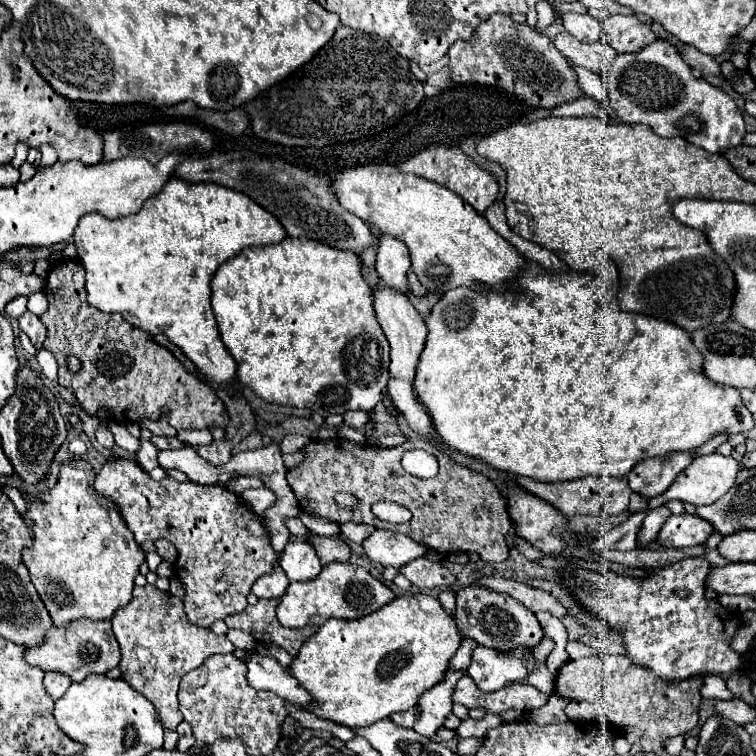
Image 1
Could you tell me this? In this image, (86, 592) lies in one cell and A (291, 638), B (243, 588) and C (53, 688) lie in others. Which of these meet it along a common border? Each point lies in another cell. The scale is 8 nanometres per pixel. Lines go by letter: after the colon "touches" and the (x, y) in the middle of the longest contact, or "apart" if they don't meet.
A: apart
B: touches (116, 509)
C: apart

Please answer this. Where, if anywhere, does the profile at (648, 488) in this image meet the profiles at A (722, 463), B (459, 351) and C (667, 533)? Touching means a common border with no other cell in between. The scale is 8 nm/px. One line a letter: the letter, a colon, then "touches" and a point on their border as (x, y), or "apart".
A: touches (673, 481)
B: touches (656, 458)
C: apart

